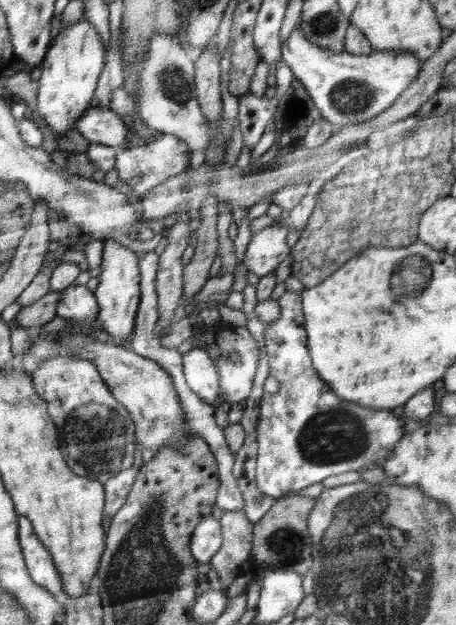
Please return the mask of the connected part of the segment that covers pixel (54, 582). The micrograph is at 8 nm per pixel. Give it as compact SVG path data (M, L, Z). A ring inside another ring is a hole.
M18 515L19 544L27 570L33 582L48 590L52 596L63 598L61 576L55 568L52 556L45 545L37 538L30 519Z

